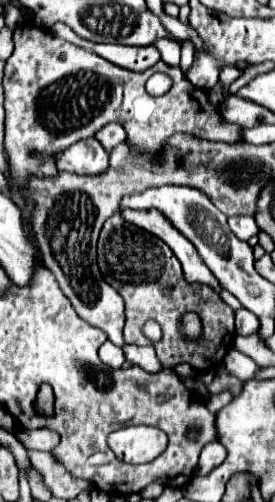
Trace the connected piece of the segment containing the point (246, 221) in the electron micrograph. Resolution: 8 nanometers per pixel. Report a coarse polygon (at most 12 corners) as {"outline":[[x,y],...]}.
{"outline":[[253,216],[229,218],[229,228],[239,240],[259,234]]}

